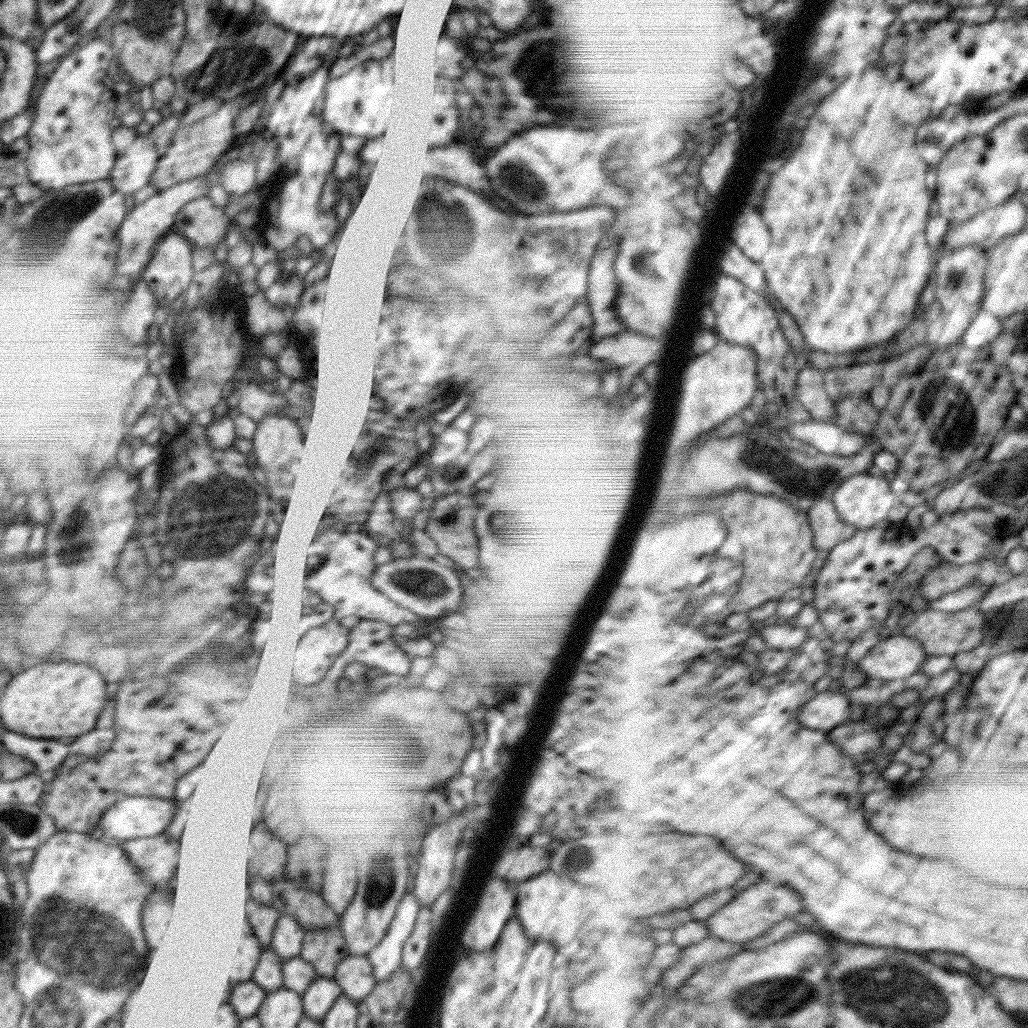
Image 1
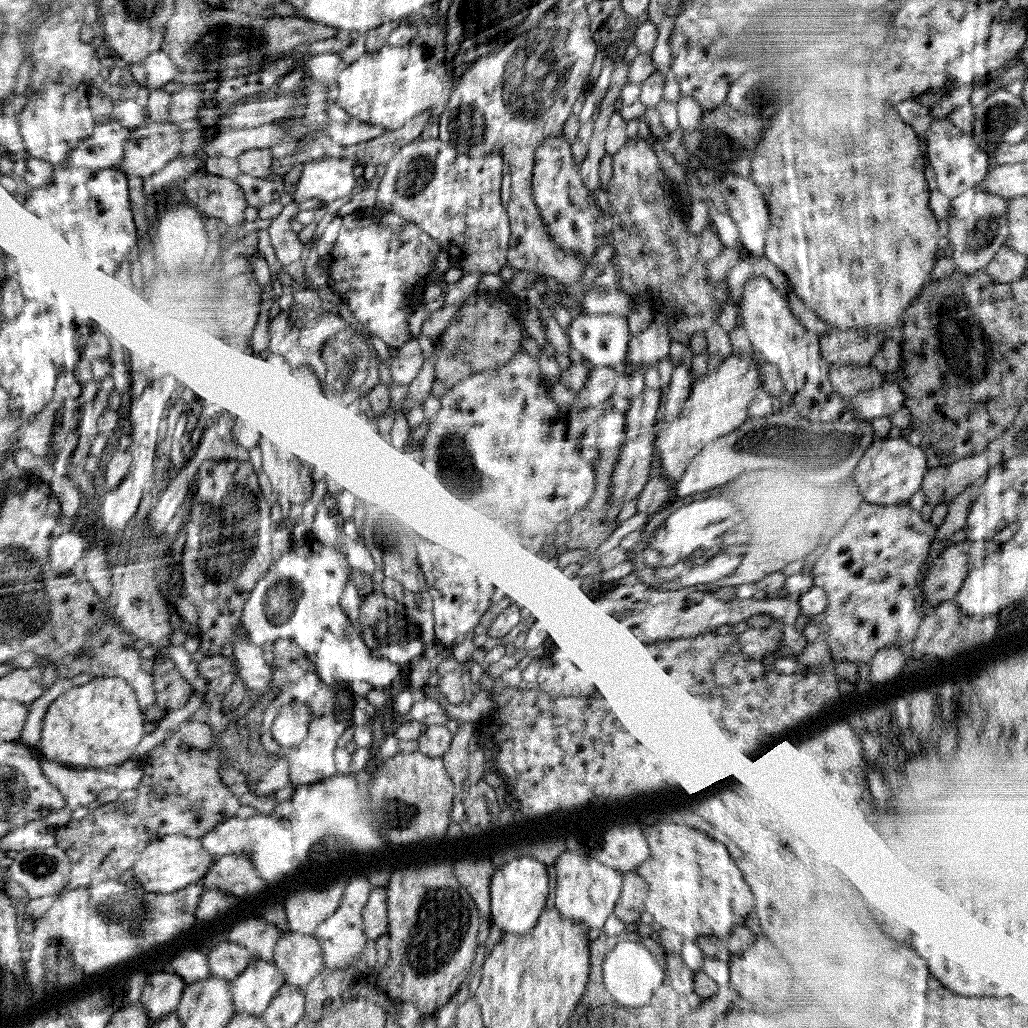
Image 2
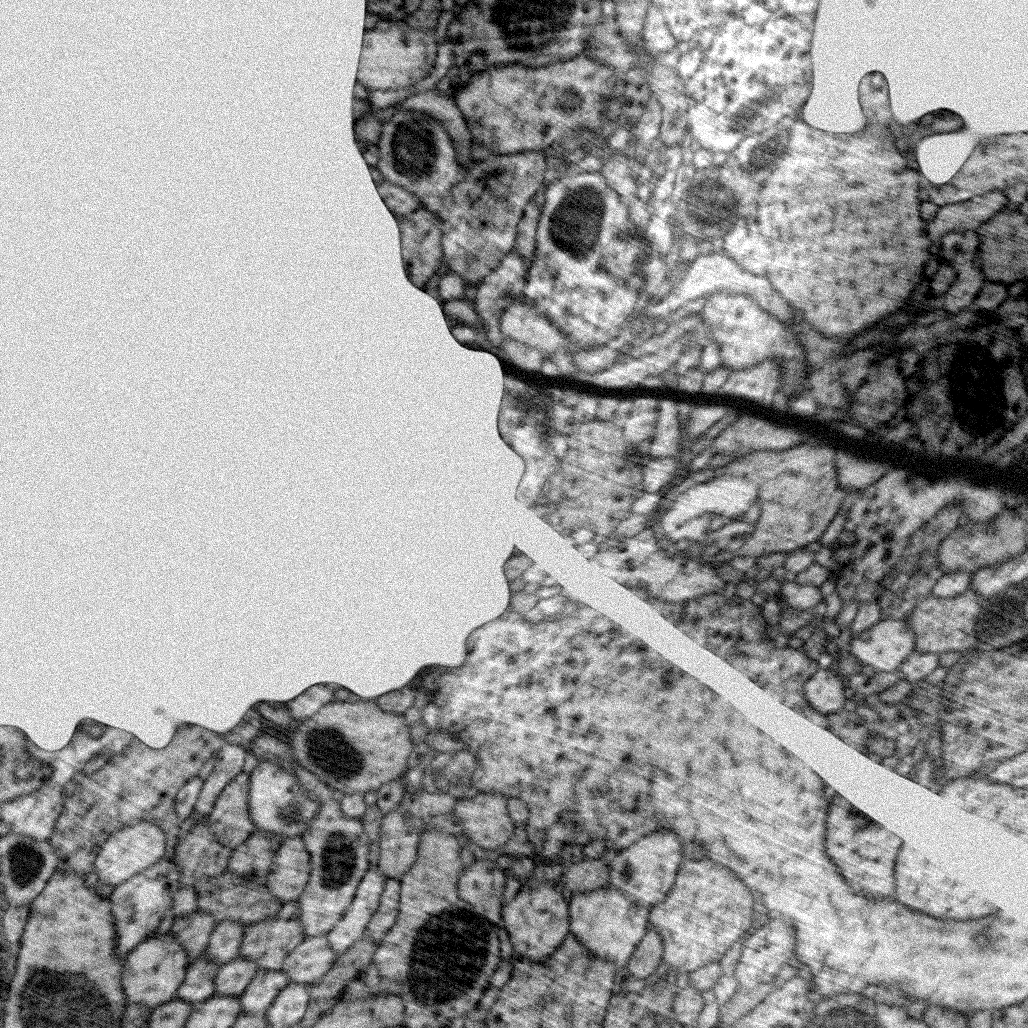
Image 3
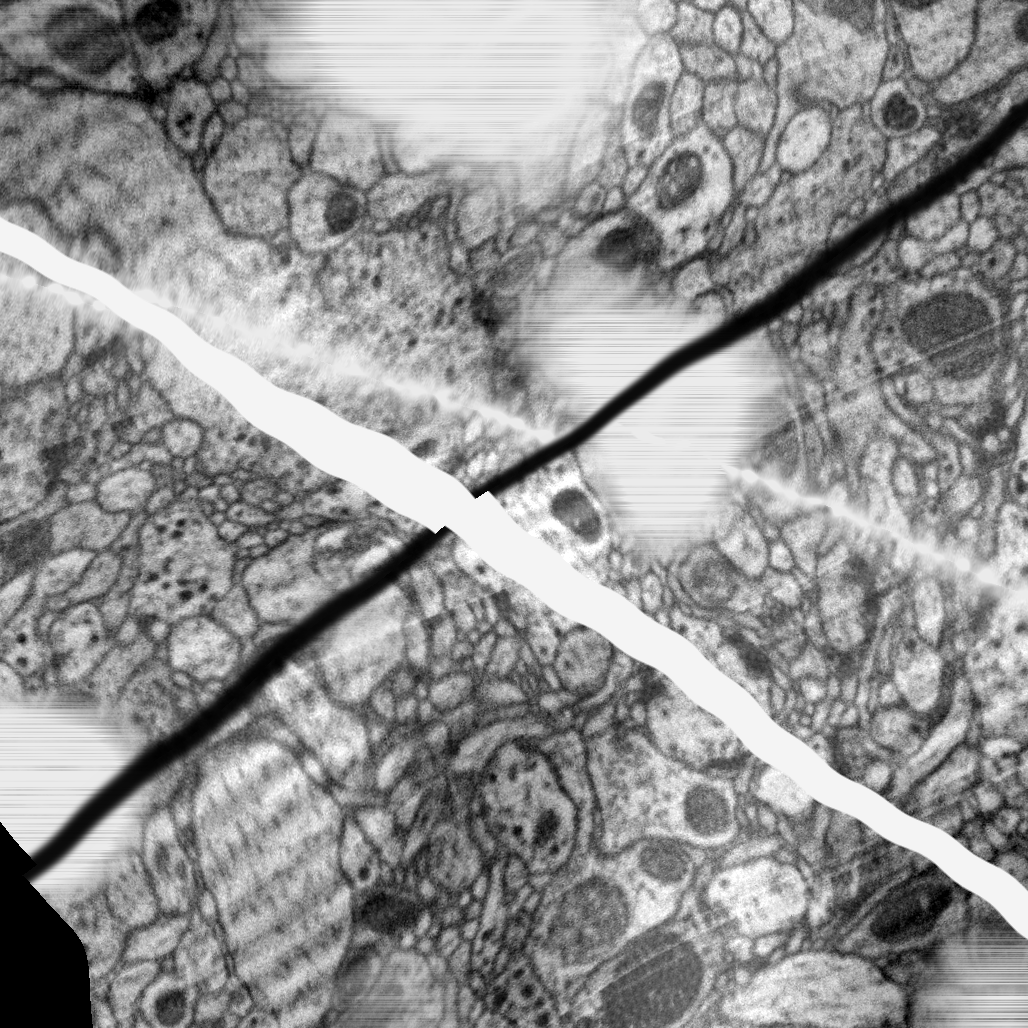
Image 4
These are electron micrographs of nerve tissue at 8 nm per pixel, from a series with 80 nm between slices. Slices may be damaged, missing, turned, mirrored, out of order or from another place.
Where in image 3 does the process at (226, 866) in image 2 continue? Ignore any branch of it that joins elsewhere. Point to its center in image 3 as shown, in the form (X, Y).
(230, 817)

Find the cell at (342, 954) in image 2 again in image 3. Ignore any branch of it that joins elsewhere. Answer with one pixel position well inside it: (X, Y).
(351, 929)

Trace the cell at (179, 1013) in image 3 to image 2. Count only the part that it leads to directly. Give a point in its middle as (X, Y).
(163, 991)

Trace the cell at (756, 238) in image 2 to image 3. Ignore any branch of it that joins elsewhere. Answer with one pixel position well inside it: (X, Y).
(744, 244)

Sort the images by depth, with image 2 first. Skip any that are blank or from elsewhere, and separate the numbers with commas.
2, 4, 1, 3

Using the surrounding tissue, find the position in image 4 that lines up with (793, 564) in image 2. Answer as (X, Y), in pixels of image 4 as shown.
(263, 553)

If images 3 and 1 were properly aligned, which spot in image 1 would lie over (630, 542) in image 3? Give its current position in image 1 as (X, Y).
(613, 617)

